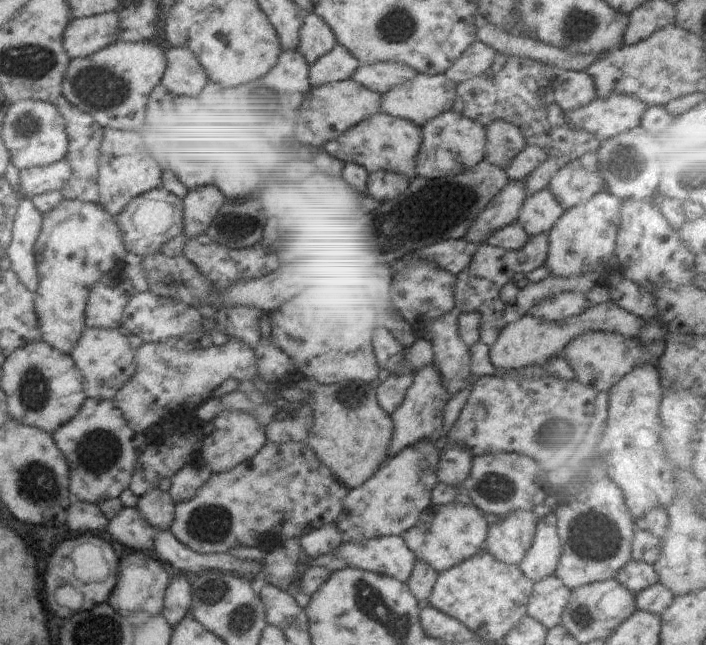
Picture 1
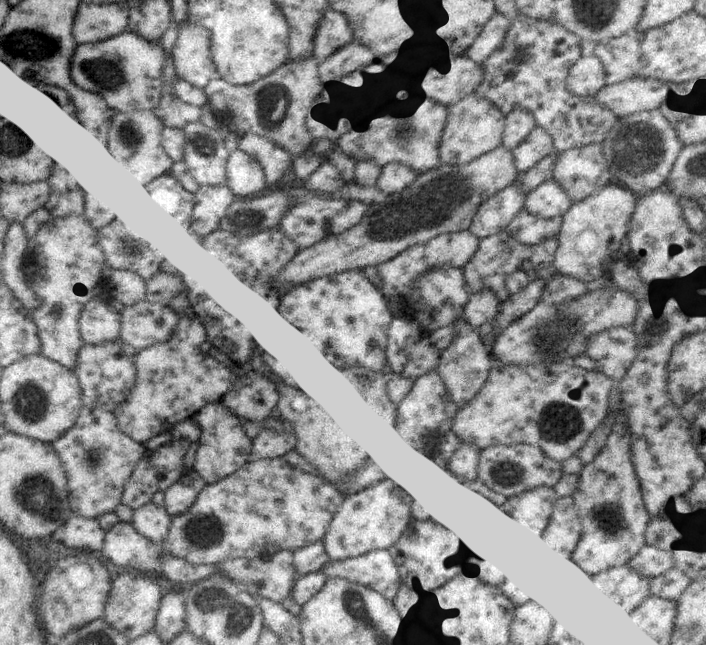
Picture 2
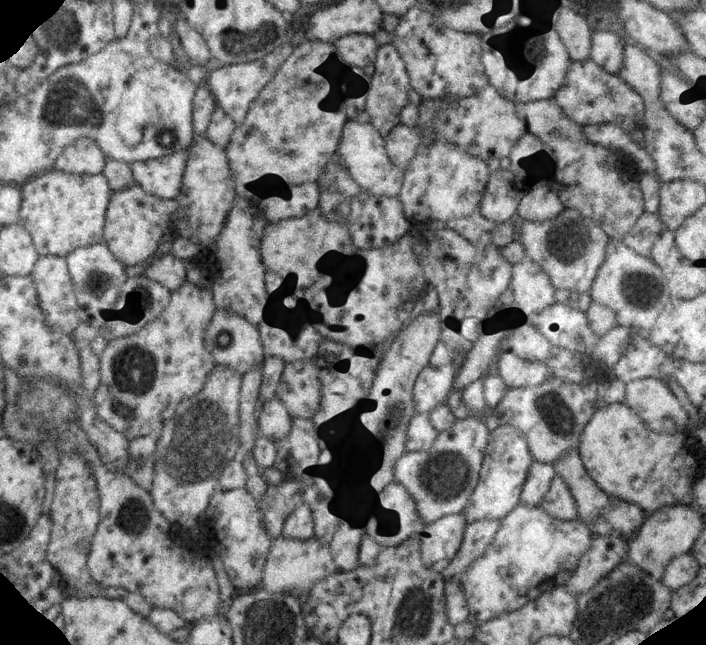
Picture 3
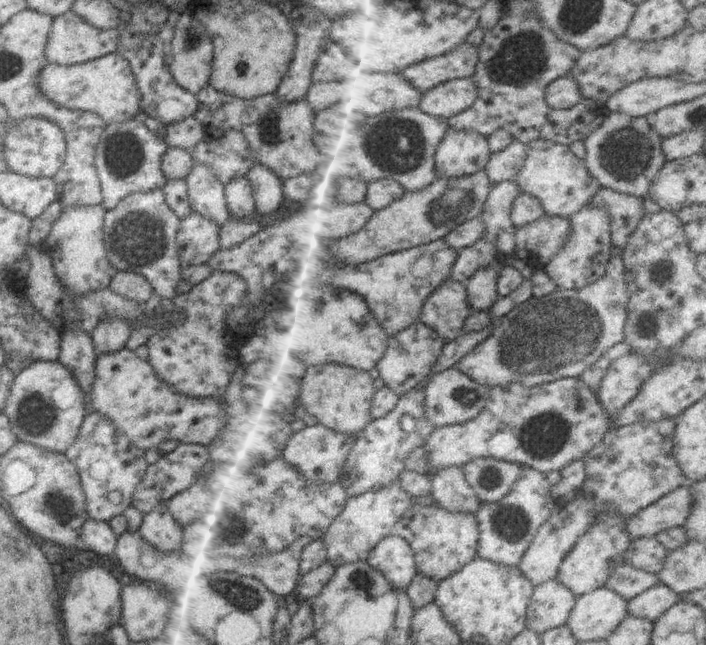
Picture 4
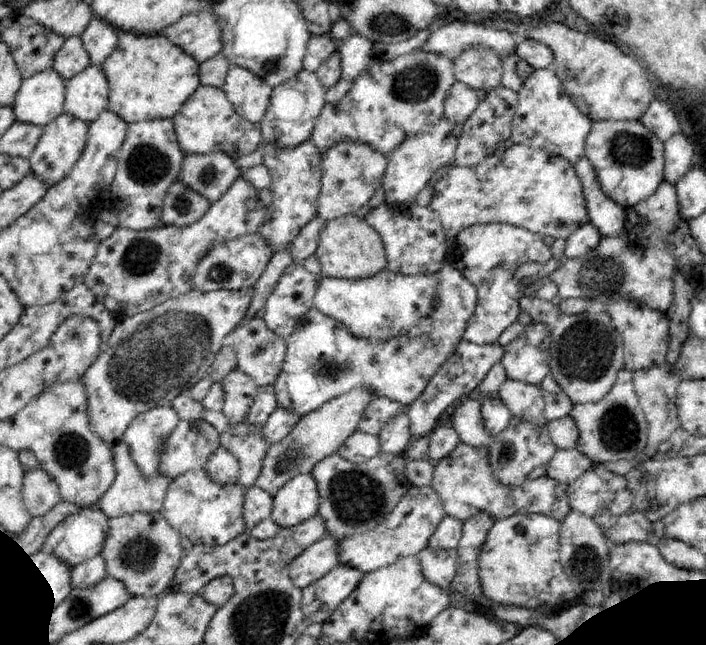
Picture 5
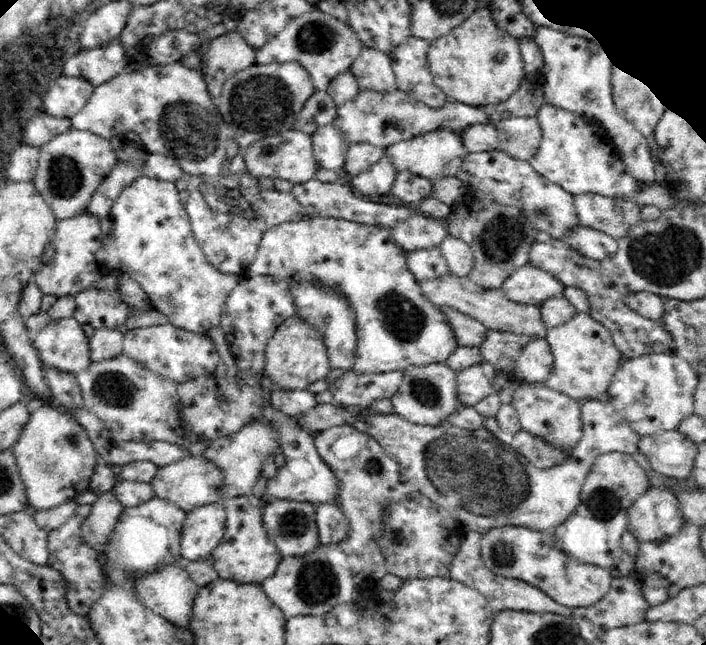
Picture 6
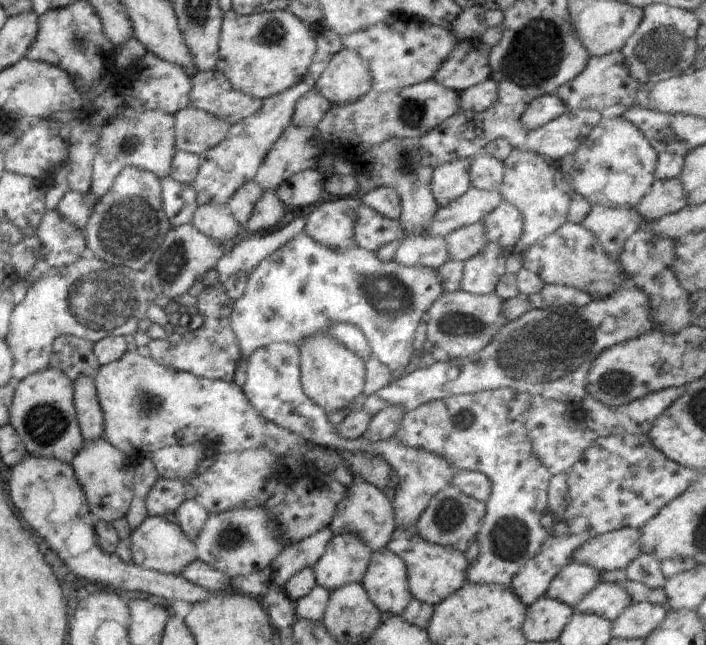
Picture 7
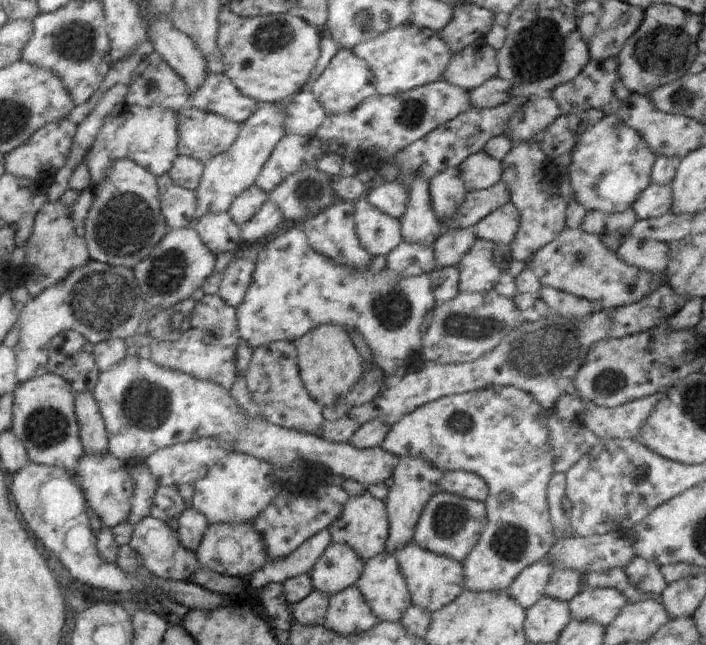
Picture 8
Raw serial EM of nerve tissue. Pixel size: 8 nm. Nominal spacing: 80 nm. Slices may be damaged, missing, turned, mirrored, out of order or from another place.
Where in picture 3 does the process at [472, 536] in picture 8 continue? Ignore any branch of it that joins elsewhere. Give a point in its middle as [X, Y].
[169, 270]

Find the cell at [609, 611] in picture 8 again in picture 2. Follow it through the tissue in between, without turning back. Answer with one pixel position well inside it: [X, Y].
[650, 562]

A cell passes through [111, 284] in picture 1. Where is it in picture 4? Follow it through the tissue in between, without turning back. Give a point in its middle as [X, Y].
[110, 336]

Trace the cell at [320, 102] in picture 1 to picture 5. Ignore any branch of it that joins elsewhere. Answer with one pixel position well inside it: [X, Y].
[413, 521]

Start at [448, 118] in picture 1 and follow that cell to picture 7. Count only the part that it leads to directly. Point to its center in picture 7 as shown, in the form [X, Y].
[449, 182]

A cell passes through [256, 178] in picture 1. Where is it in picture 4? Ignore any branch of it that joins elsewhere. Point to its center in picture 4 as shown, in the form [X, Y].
[238, 194]

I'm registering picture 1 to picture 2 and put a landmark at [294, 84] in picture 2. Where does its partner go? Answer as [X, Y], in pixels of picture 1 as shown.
[288, 91]

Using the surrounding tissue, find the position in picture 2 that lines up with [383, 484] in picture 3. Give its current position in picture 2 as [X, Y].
[457, 170]

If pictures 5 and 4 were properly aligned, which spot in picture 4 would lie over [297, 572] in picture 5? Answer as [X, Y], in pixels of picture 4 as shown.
[477, 92]

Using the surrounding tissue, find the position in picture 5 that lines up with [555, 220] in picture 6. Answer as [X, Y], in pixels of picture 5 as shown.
[342, 549]

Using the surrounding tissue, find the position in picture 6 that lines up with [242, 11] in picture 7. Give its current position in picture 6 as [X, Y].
[491, 22]

